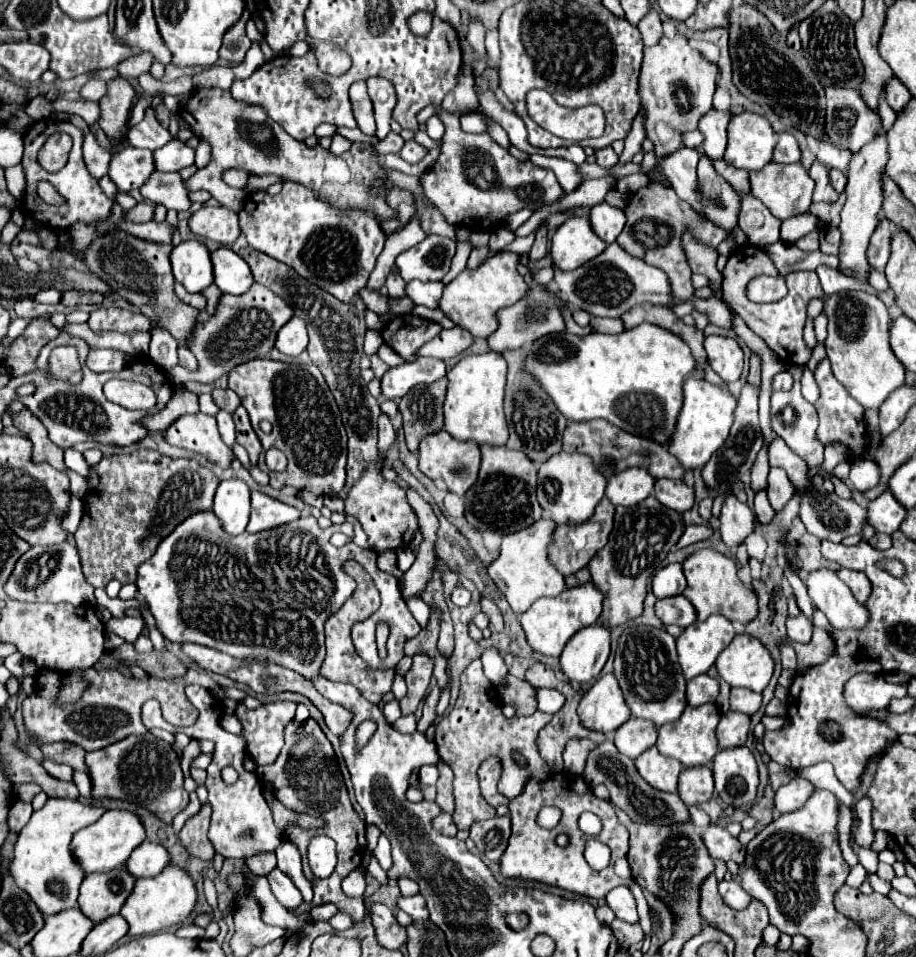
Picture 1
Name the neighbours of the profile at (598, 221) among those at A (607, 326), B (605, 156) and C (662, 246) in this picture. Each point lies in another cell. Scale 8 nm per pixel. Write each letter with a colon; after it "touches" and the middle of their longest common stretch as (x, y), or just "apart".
A: apart
B: apart
C: touches (624, 225)

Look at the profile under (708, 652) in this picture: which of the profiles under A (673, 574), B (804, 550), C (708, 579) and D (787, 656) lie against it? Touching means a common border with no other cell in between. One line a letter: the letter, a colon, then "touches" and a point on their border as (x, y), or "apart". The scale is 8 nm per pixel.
A: apart
B: apart
C: touches (715, 614)
D: apart

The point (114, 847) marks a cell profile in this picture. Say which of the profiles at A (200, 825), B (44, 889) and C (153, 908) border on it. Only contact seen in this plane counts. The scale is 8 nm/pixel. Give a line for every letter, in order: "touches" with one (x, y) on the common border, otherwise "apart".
A: apart
B: touches (72, 839)
C: apart

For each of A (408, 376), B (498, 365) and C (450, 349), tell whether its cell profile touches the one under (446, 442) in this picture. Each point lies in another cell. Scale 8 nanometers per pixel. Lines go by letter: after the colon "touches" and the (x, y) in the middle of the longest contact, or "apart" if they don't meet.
A: apart
B: touches (458, 438)
C: apart

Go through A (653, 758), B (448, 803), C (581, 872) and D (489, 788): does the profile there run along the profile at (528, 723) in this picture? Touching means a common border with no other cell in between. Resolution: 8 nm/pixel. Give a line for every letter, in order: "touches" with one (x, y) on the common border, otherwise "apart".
A: apart
B: touches (452, 783)
C: touches (527, 782)
D: touches (497, 782)

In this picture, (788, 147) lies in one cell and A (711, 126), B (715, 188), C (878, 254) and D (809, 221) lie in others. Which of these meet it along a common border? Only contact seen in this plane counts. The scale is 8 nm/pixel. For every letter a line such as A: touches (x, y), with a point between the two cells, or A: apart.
A: apart
B: apart
C: apart
D: apart

